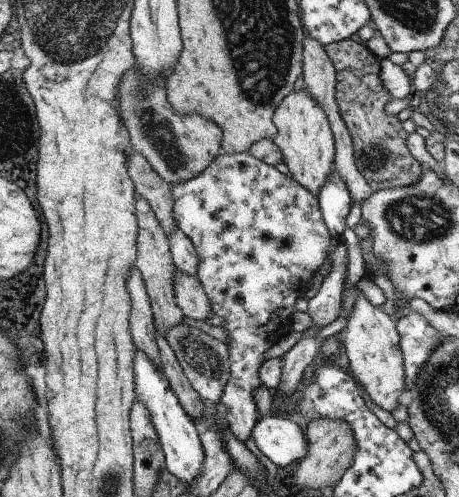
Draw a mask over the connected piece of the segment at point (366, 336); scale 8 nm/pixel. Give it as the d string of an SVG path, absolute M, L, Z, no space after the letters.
M361 292L349 315L346 336L341 344L344 346L345 366L348 366L369 399L389 413L395 411L401 404L400 396L407 389L396 318L382 312L379 306L372 306Z

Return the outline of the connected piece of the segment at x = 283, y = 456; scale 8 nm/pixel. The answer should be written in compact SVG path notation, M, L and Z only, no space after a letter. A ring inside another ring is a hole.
M264 416L251 430L258 450L276 466L290 468L308 454L307 436L296 422L274 416Z

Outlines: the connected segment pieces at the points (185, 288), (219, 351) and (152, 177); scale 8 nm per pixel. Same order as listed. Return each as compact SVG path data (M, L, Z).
M177 270L175 276L175 301L184 315L192 320L206 320L213 310L204 287L198 277L185 275Z
M183 322L171 328L165 339L175 352L176 358L194 390L205 402L212 405L218 404L224 394L223 390L231 373L229 348L218 339L210 336L210 334L201 329L192 328Z
M134 152L128 162L128 172L135 189L152 207L163 232L171 235L177 229L171 186L151 167L143 154Z

